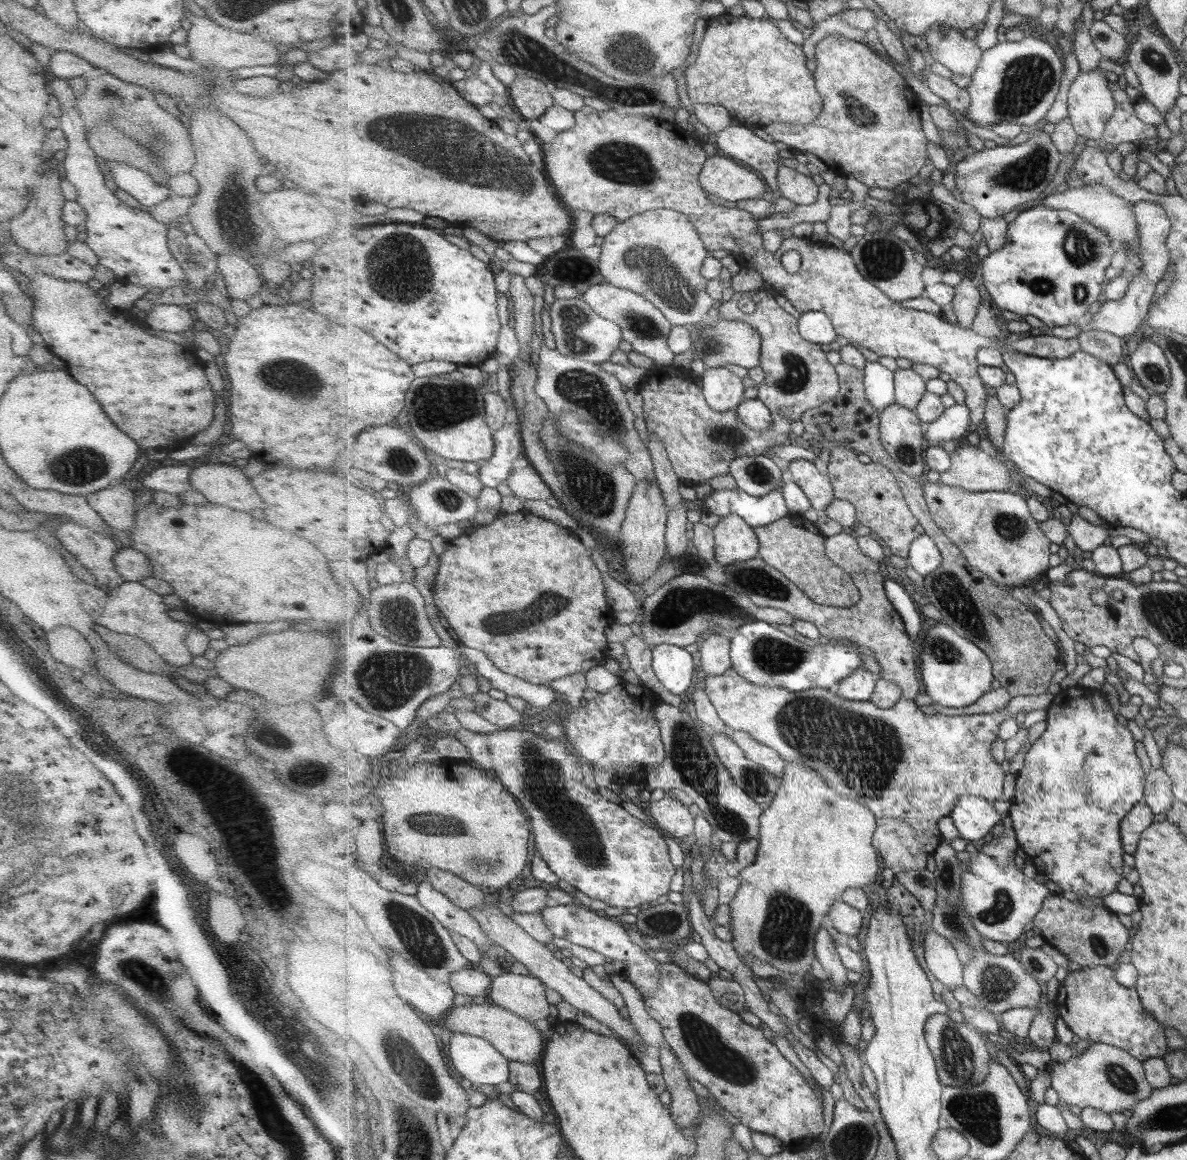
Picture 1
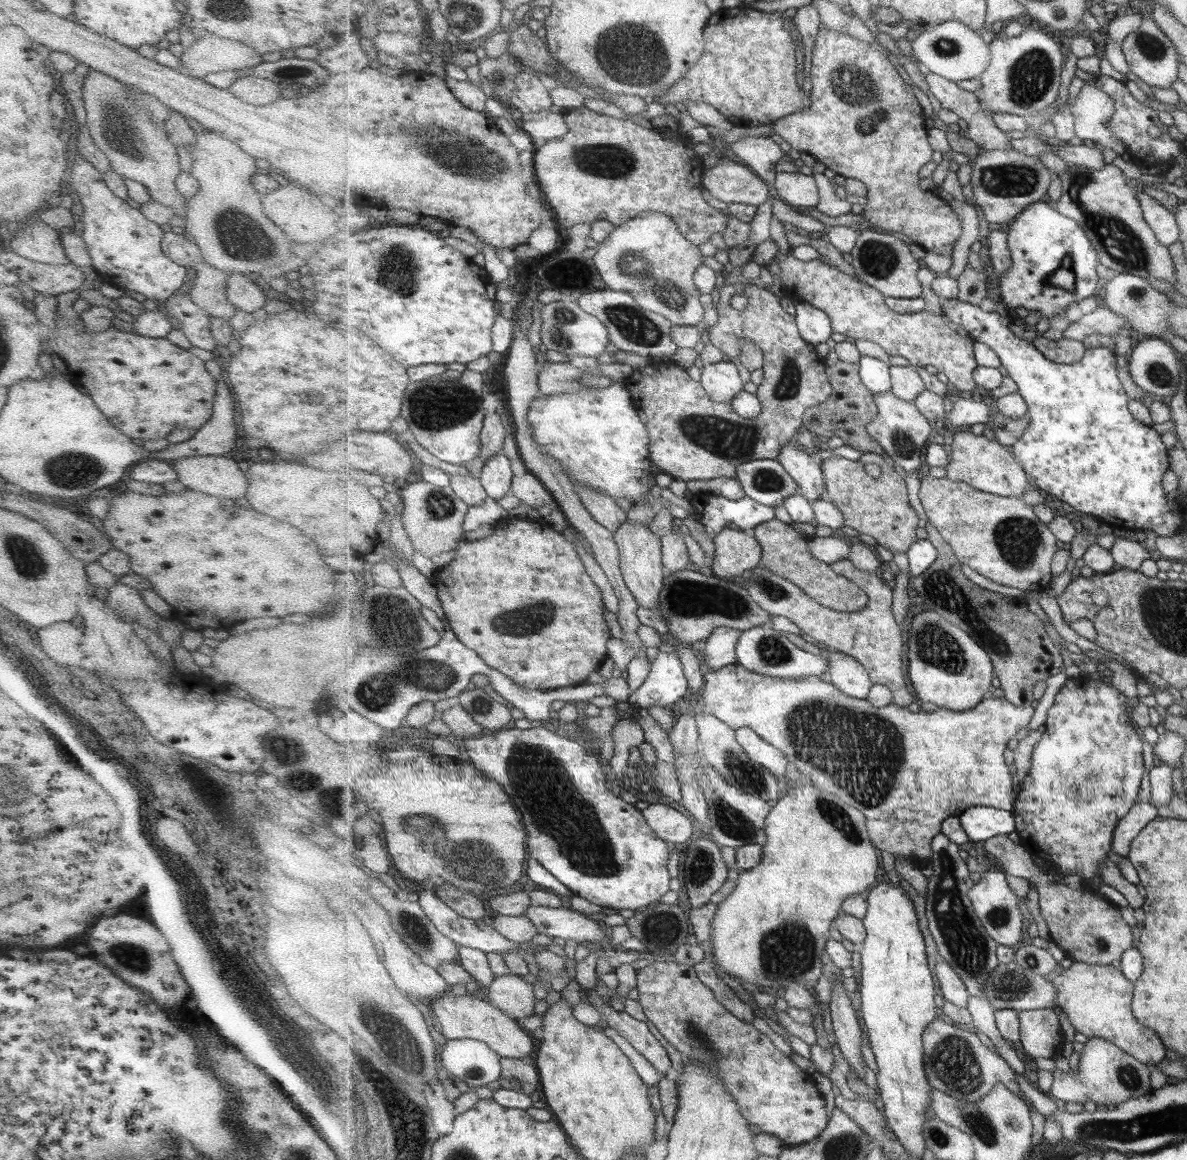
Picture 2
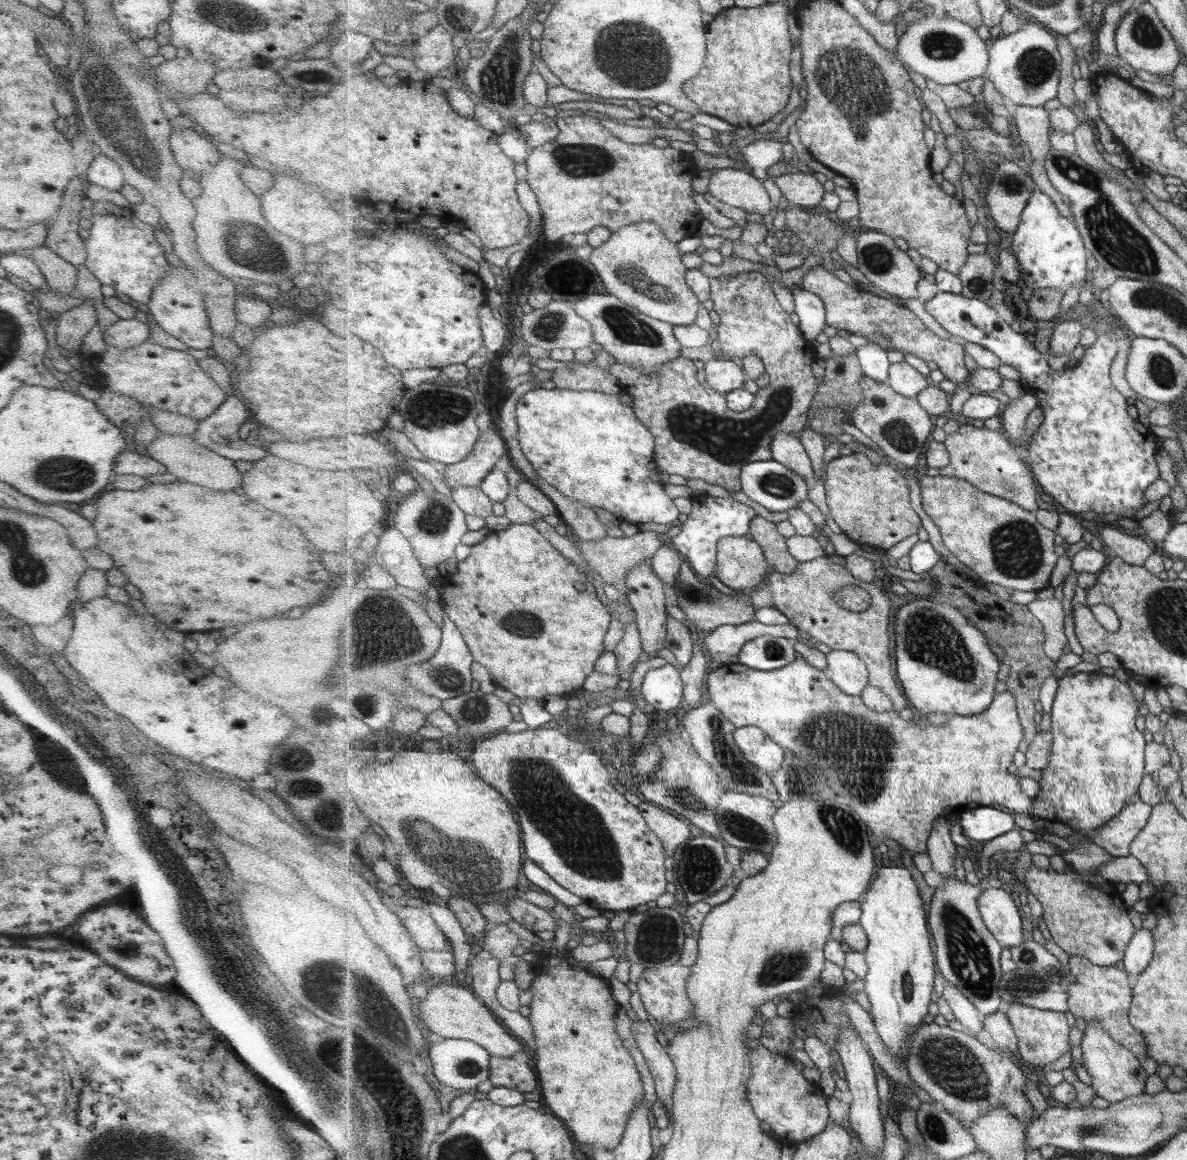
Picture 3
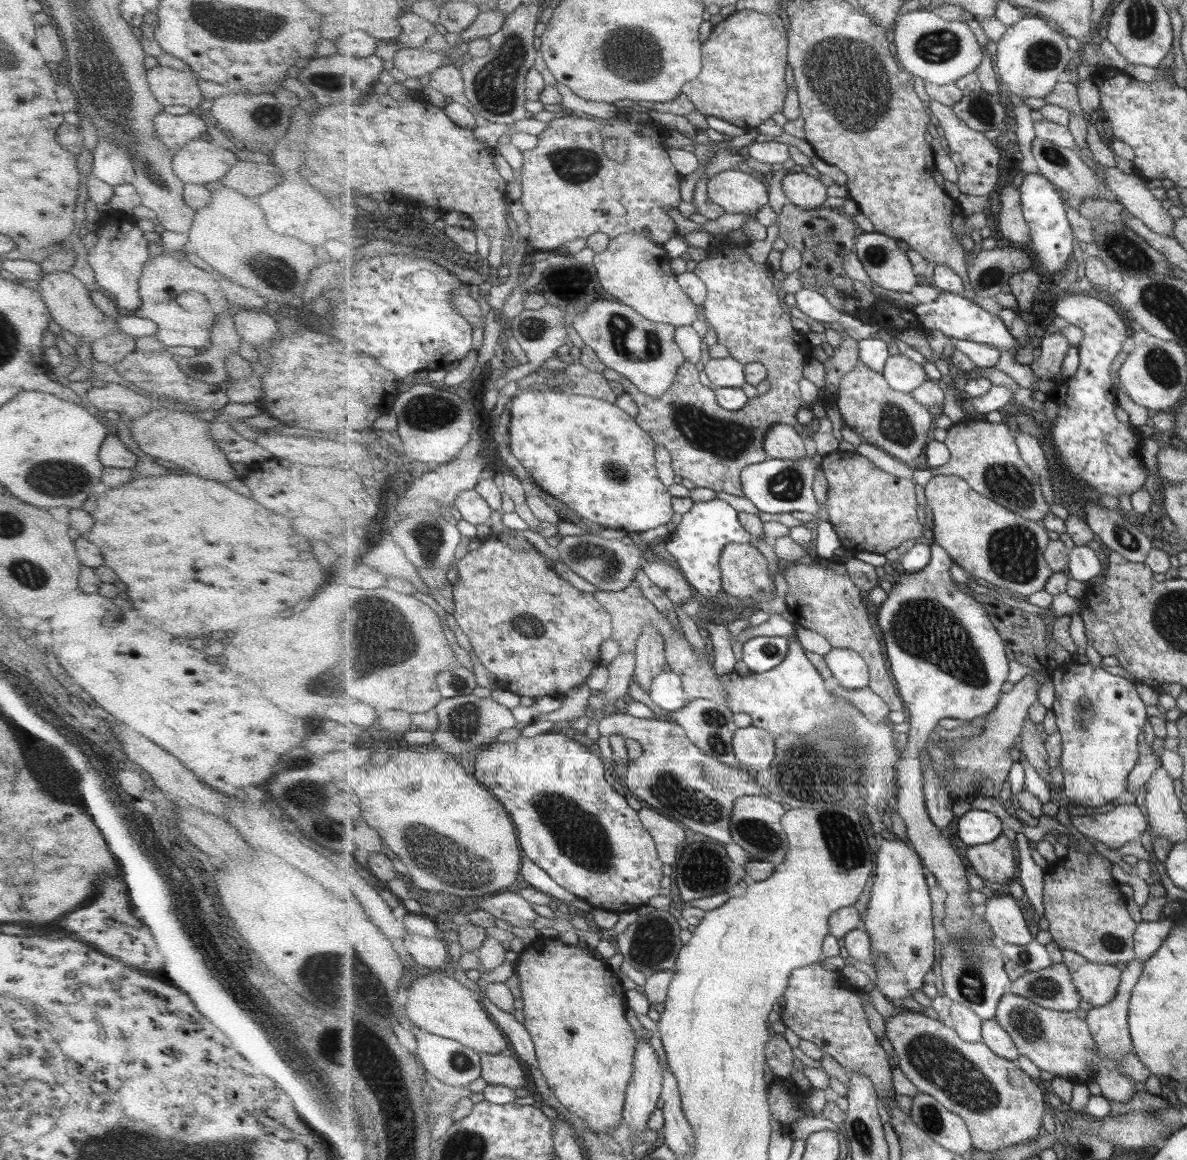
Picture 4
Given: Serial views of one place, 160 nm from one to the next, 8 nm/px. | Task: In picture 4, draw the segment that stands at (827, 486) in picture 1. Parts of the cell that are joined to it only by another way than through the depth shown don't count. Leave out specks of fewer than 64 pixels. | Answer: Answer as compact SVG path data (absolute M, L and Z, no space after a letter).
M790 424L773 425L767 431L766 452L770 459L803 460L808 457L805 440Z

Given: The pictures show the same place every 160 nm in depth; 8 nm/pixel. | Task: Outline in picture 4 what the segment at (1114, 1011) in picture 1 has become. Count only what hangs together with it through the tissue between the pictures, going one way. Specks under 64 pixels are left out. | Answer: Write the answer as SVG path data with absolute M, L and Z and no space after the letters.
M1071 950L1063 951L1063 963L1070 969L1082 1000L1093 1008L1109 1006L1119 992L1122 972L1109 964L1095 964Z

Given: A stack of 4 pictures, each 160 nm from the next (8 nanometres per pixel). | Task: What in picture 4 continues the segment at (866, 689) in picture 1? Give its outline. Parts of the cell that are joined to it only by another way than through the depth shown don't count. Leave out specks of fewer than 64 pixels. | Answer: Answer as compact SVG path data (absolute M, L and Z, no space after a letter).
M831 648L825 660L845 688L861 690L870 686L870 666L856 650Z

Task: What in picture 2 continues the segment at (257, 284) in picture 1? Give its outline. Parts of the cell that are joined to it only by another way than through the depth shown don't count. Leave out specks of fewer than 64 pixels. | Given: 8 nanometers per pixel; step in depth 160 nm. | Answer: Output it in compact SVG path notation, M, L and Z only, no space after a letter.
M229 272L227 278L226 297L236 310L251 313L263 308L268 294L249 281L245 274Z

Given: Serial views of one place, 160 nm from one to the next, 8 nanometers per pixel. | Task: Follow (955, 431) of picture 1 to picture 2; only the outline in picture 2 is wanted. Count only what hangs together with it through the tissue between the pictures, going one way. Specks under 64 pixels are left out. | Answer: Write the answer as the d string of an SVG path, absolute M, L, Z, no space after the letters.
M954 399L953 409L946 422L954 432L968 430L973 424L986 426L987 422L991 422L991 408L981 400Z

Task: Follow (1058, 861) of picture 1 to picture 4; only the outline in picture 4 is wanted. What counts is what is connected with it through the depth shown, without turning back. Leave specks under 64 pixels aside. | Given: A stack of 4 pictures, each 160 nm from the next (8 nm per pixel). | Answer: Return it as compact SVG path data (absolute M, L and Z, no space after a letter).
M1070 661L1059 666L1052 666L1049 674L1053 679L1053 684L1056 686L1057 695L1052 712L1056 716L1056 724L1058 725L1058 731L1062 736L1064 744L1061 766L1063 776L1065 778L1063 783L1063 793L1069 800L1074 802L1073 804L1089 808L1099 808L1100 806L1103 806L1103 804L1107 804L1107 802L1111 802L1111 800L1115 800L1117 796L1127 793L1130 772L1138 765L1138 760L1141 758L1141 755L1139 755L1139 734L1144 732L1143 729L1145 728L1145 724L1147 724L1147 718L1150 719L1152 716L1151 714L1147 714L1147 706L1145 706L1145 702L1143 702L1143 700L1139 698L1139 694L1137 694L1135 681L1129 681L1127 678L1123 678L1123 676L1111 674L1111 672L1107 672L1107 670L1103 670L1101 667L1093 666L1093 664L1090 663L1083 664L1079 662L1073 663Z

